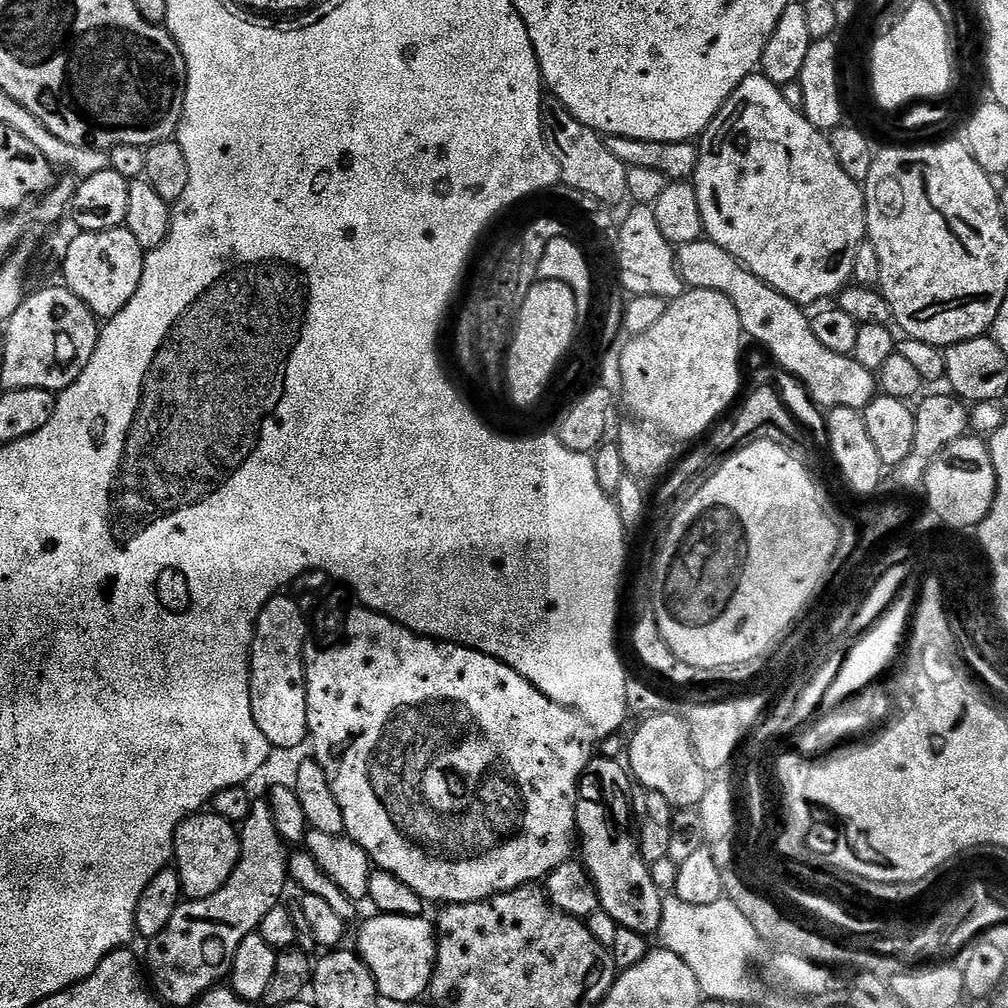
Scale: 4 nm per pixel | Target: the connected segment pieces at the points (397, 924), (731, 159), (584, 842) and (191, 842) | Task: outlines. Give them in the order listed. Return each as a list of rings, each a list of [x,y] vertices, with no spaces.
[[[372,914],[361,926],[355,947],[385,1001],[412,1004],[431,989],[432,971],[436,965],[436,933],[433,921],[424,916]]]
[[[753,74],[745,78],[744,81],[739,84],[734,90],[734,94],[730,94],[730,98],[725,104],[721,106],[718,110],[718,114],[708,123],[708,129],[702,133],[698,140],[698,147],[700,153],[698,154],[698,162],[696,163],[696,174],[694,177],[694,183],[696,186],[696,193],[698,194],[698,210],[702,210],[702,222],[704,223],[704,231],[706,233],[707,239],[713,240],[718,246],[722,246],[722,250],[729,252],[732,257],[739,260],[745,268],[749,268],[756,277],[762,282],[766,282],[774,290],[778,290],[786,298],[790,298],[794,303],[801,306],[809,306],[808,304],[816,304],[819,300],[828,300],[831,298],[839,297],[840,293],[844,291],[846,285],[852,280],[852,271],[854,270],[854,258],[856,257],[856,248],[859,244],[865,243],[866,240],[866,229],[868,226],[868,215],[864,209],[864,190],[863,187],[857,181],[850,178],[850,174],[846,174],[846,170],[842,170],[842,166],[838,166],[838,158],[834,158],[834,150],[832,149],[832,141],[829,139],[825,133],[821,132],[820,129],[814,127],[804,117],[803,111],[794,106],[790,106],[790,102],[786,102],[784,93],[782,91],[781,85],[770,82],[762,74]]]
[[[593,758],[581,774],[576,797],[578,844],[584,847],[582,863],[597,888],[603,912],[610,914],[621,928],[651,937],[659,933],[665,897],[654,886],[651,867],[640,853],[638,832],[632,829],[632,800],[628,797],[630,772],[621,761],[620,764]]]
[[[211,810],[193,814],[182,821],[176,831],[174,867],[180,876],[180,891],[187,899],[201,900],[218,894],[222,886],[234,874],[234,866],[240,861],[240,833],[237,825]]]

